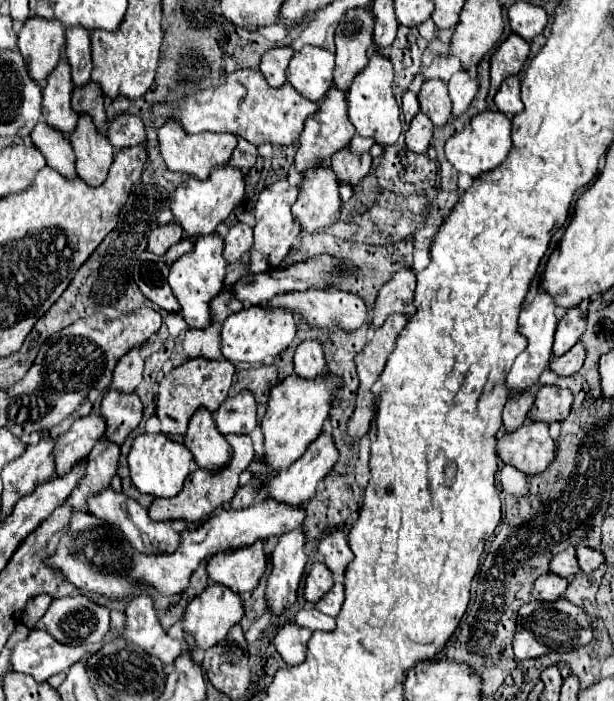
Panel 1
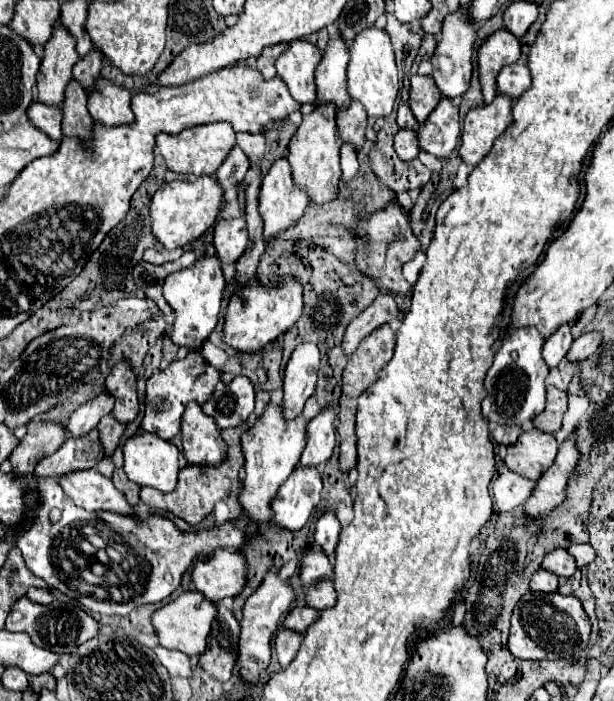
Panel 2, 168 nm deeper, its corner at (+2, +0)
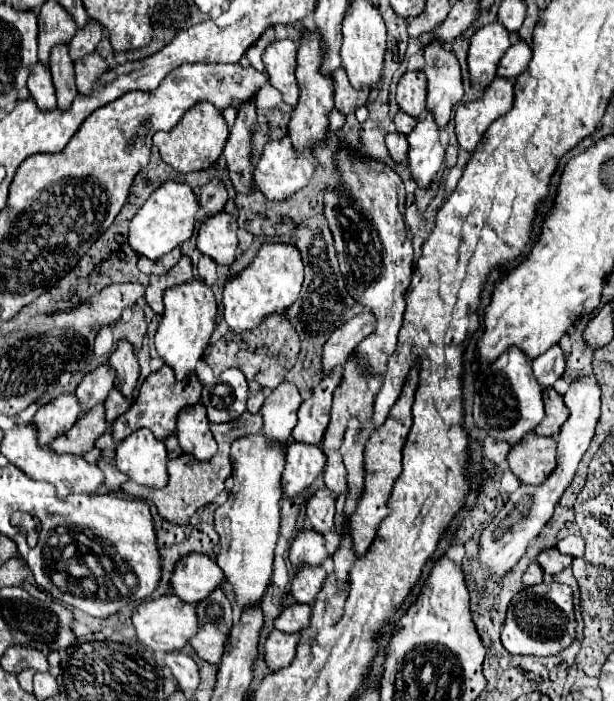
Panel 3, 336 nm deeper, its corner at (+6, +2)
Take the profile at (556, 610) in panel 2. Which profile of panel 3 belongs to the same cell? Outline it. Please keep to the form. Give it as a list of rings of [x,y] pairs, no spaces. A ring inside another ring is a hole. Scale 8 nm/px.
[[[533,562],[523,574],[525,588],[513,596],[507,610],[507,620],[501,630],[501,644],[509,654],[553,656],[571,646],[575,640],[577,620],[573,608],[573,590],[565,584],[553,582],[551,586],[547,586],[541,582],[543,582],[543,568],[537,562]]]

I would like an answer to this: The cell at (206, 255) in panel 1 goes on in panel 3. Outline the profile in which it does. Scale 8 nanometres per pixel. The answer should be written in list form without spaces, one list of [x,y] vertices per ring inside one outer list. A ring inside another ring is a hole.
[[[193,278],[185,284],[167,288],[163,294],[165,312],[163,320],[155,334],[155,348],[157,354],[175,370],[175,376],[183,380],[189,372],[195,370],[197,360],[203,358],[203,350],[209,346],[209,338],[215,330],[215,318],[217,318],[217,302],[215,294],[209,284],[205,284],[201,278]]]

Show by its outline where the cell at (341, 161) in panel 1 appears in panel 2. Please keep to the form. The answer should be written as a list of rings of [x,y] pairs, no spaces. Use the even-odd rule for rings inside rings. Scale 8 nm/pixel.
[[[351,100],[347,106],[337,108],[337,130],[343,142],[351,142],[359,148],[365,142],[367,128],[367,112],[357,100]]]

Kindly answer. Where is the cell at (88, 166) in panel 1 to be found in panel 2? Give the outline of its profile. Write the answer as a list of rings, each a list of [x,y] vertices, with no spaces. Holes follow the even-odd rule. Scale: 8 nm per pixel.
[[[71,80],[65,88],[61,112],[63,112],[63,134],[77,136],[83,142],[87,142],[91,138],[93,118],[89,116],[87,110],[87,92],[81,90],[81,84],[77,84],[77,80]]]

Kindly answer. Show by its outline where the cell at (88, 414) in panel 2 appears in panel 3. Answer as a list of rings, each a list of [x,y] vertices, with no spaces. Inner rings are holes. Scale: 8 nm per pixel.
[[[99,366],[91,374],[87,374],[75,390],[75,396],[81,402],[81,408],[89,412],[93,406],[103,404],[113,384],[115,384],[115,374],[109,366]]]

